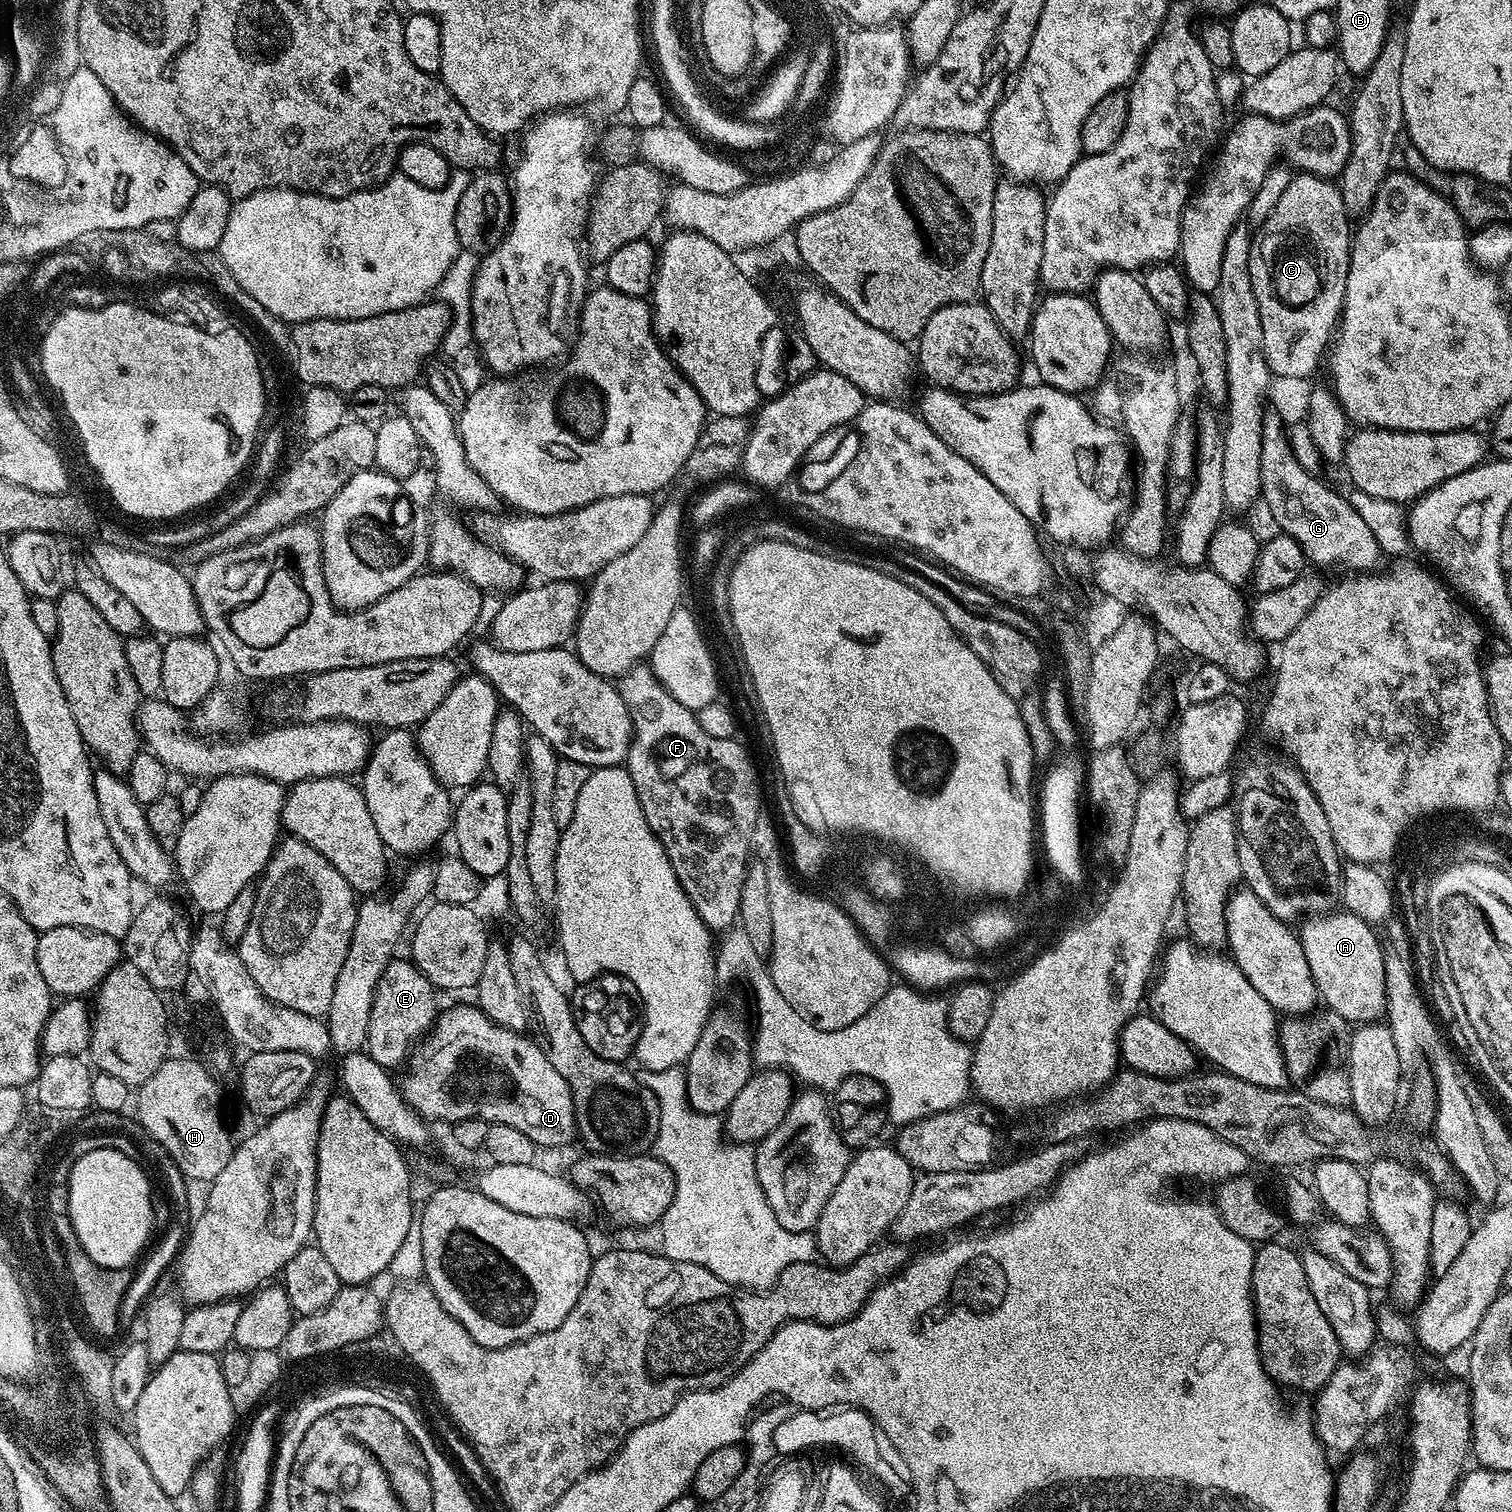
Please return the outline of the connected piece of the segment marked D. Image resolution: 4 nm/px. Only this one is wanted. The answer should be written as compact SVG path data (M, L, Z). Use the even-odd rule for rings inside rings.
M460 1004L445 1012L443 1009L432 1027L413 1047L403 1069L404 1077L398 1080L404 1101L425 1121L441 1120L445 1126L451 1126L463 1120L484 1120L487 1124L511 1126L527 1134L530 1142L541 1149L560 1148L571 1140L575 1141L574 1098L566 1078L562 1078L562 1074L550 1066L550 1058L546 1058L535 1039L498 1026L480 1007L469 1004Z

